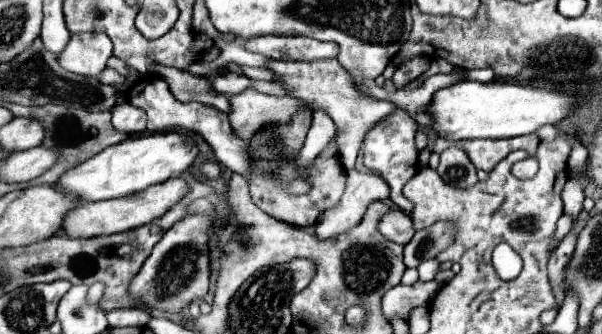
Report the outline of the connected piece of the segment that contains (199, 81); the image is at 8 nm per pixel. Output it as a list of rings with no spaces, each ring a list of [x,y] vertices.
[[[154,64],[152,72],[156,72],[158,76],[162,76],[170,90],[174,92],[174,96],[178,96],[178,100],[182,102],[204,102],[210,104],[214,108],[220,108],[222,112],[230,110],[230,100],[224,94],[212,94],[212,82],[206,76],[196,76],[172,66],[162,66],[162,64]]]

